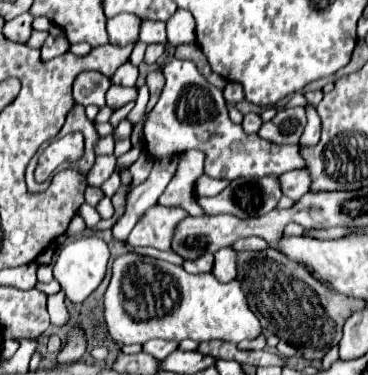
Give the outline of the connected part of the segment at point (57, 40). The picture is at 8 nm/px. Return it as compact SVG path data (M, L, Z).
M48 34L48 38L44 40L40 52L42 52L42 56L46 60L52 60L52 58L62 56L64 52L68 52L68 48L70 48L70 44L68 44L68 40L64 36L52 36L52 34Z

